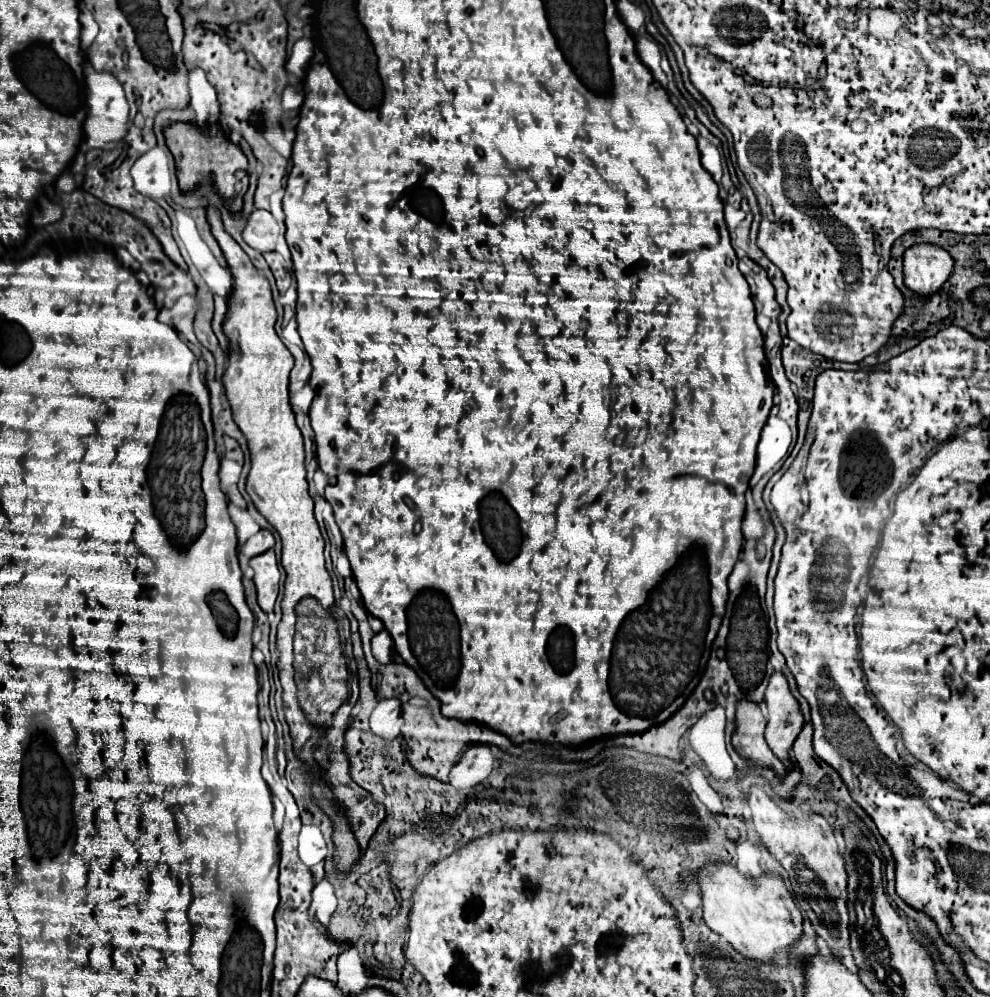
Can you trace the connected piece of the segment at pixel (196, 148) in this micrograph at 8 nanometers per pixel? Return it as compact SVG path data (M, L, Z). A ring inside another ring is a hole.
M191 124L169 126L165 130L165 138L167 138L167 148L175 158L181 192L191 192L199 184L209 180L231 214L239 214L243 210L243 196L247 192L249 178L247 178L247 158L243 156L237 144L231 144L217 128L211 128L203 134L197 126L191 126Z

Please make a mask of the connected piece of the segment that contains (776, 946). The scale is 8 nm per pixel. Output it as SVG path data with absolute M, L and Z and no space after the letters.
M711 864L709 868L701 870L697 876L697 884L703 892L703 920L705 924L719 934L723 940L731 944L741 956L755 960L759 964L773 964L779 952L789 952L791 944L795 944L803 934L803 916L793 896L787 892L783 880L775 874L763 874L757 880L747 880L737 868L727 864Z

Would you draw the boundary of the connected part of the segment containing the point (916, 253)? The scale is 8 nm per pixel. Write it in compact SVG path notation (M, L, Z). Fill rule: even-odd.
M915 244L903 256L905 286L921 298L935 294L947 282L951 268L951 256L943 248L935 248L935 244Z

